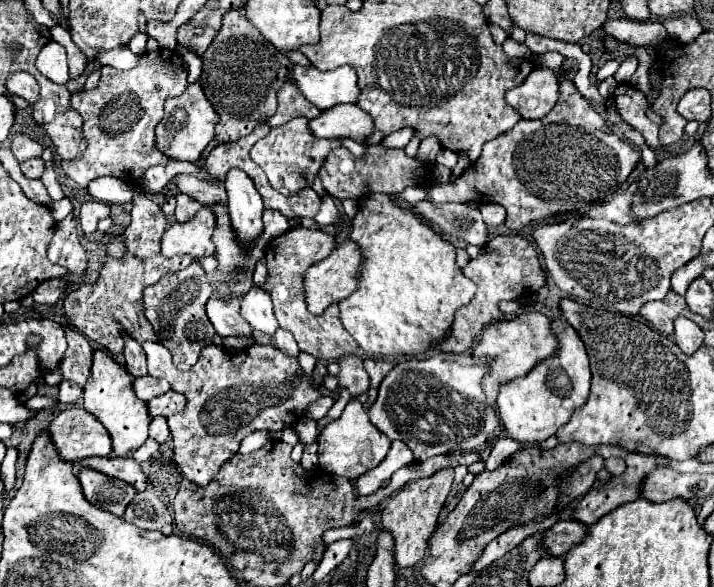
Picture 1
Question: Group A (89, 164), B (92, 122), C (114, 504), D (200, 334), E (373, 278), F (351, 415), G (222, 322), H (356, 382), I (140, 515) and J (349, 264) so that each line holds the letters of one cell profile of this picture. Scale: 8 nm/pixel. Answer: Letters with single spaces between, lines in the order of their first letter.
A B
C
D
E
F
G
H
I
J

